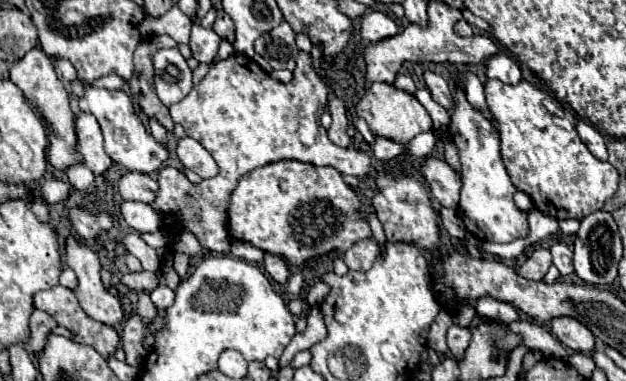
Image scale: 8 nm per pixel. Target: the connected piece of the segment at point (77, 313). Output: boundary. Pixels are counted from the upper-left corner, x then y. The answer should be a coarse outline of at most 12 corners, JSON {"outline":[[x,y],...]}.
{"outline":[[56,285],[34,307],[60,319],[74,341],[102,357],[120,341],[112,327],[88,317],[70,289]]}

